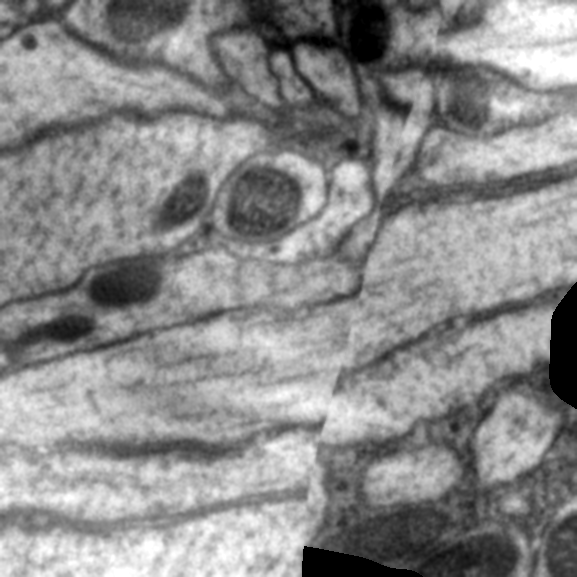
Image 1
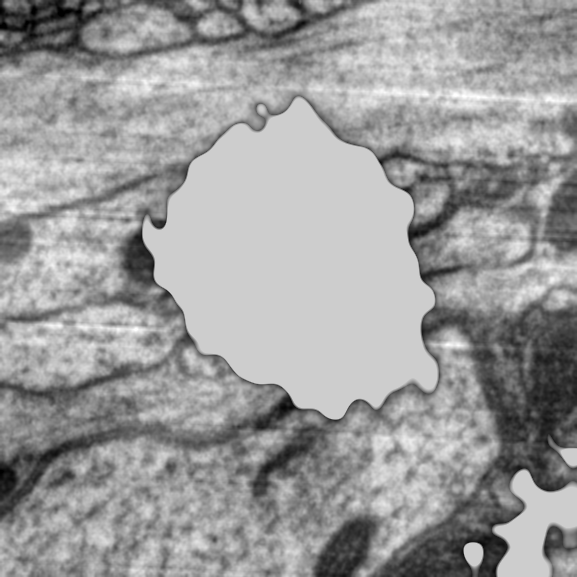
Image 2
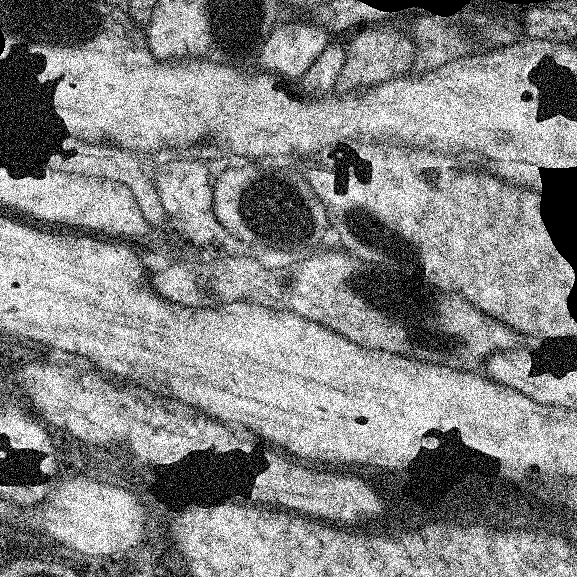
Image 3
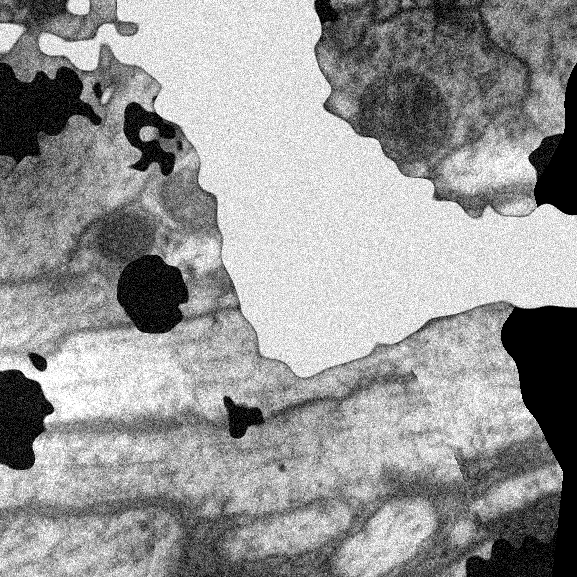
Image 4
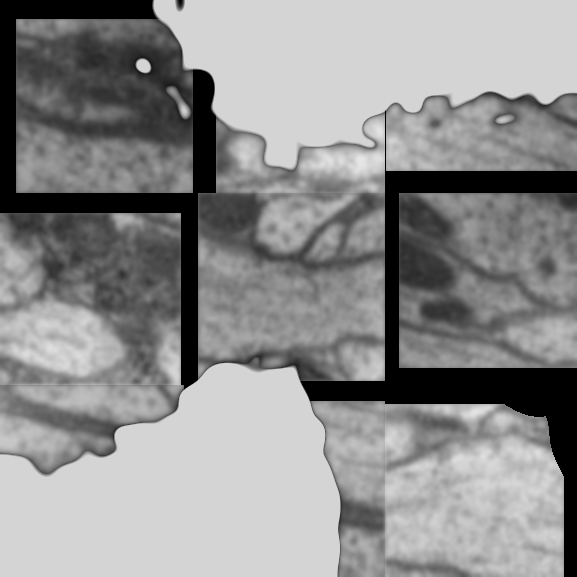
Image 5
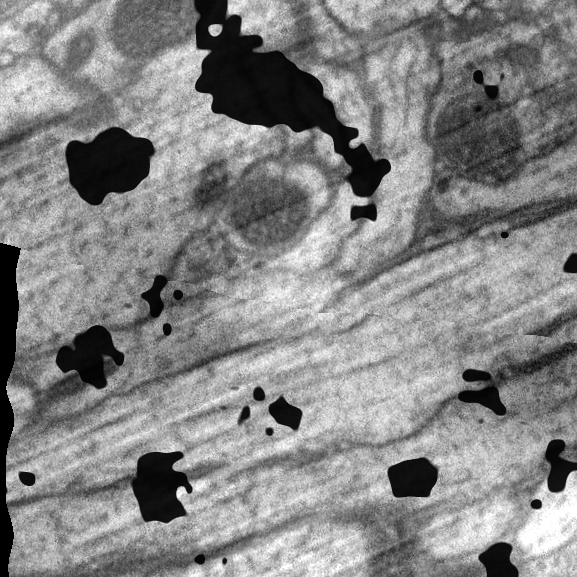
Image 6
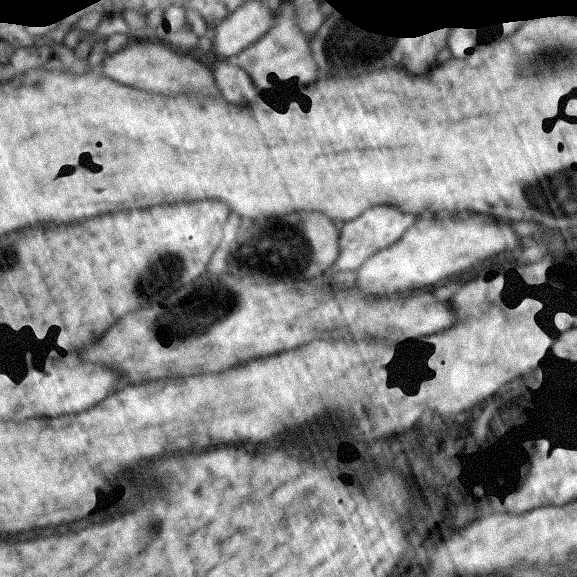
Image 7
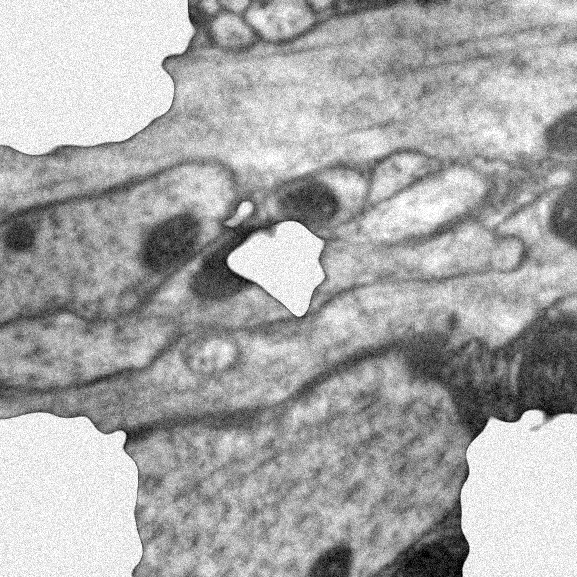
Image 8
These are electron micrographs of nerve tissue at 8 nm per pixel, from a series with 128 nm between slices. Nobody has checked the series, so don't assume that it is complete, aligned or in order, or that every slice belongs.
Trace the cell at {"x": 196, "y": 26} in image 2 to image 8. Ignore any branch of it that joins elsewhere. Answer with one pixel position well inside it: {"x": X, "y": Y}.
{"x": 227, "y": 29}

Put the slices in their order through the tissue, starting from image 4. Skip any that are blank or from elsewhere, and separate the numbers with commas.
4, 6, 1, 3, 5, 7, 8, 2

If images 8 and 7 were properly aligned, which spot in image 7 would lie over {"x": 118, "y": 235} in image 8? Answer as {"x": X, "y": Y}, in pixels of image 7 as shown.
{"x": 96, "y": 270}

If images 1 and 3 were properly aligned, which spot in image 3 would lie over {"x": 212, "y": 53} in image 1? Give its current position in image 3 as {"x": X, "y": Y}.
{"x": 389, "y": 68}

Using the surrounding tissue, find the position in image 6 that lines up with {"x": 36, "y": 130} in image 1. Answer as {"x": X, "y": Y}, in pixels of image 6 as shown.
{"x": 49, "y": 154}

